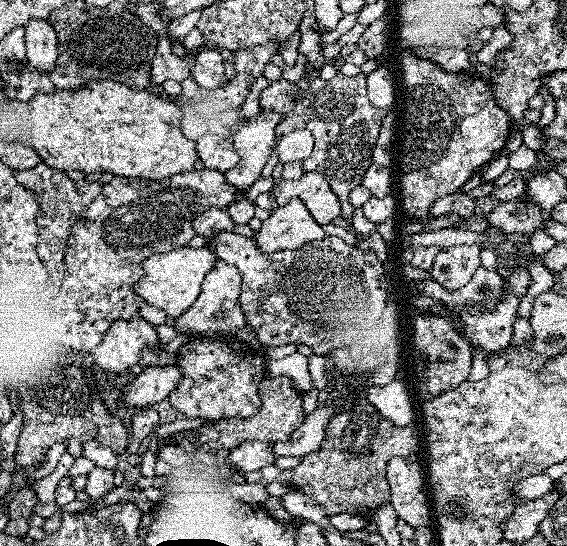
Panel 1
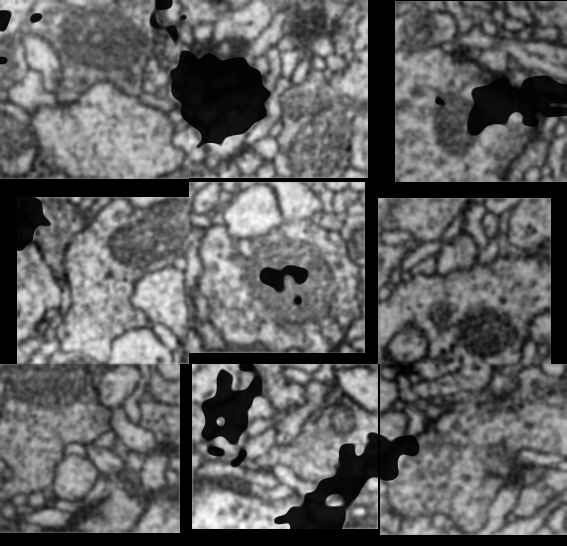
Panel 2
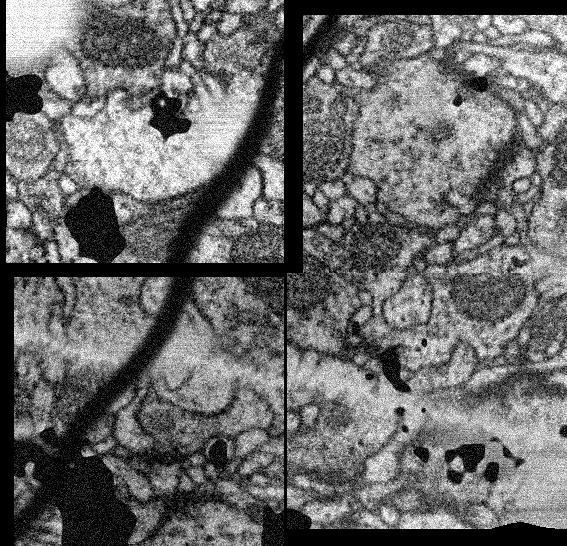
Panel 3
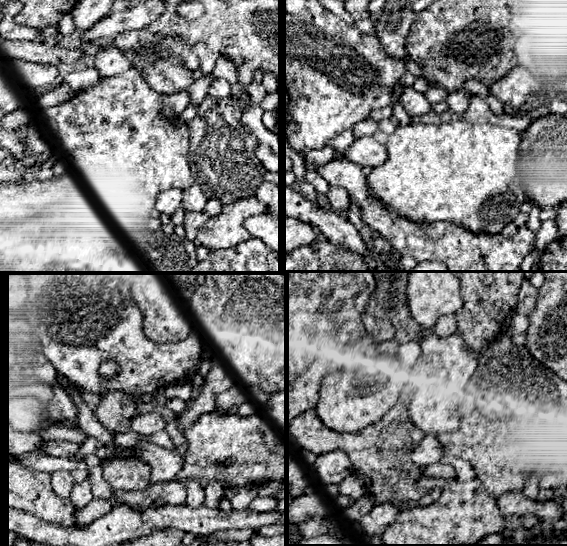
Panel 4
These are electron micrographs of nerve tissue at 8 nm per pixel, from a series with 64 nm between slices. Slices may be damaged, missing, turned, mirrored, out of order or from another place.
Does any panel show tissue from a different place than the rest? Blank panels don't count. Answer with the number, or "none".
none

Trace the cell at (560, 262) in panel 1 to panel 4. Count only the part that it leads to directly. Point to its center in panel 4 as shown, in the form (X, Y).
(77, 296)

